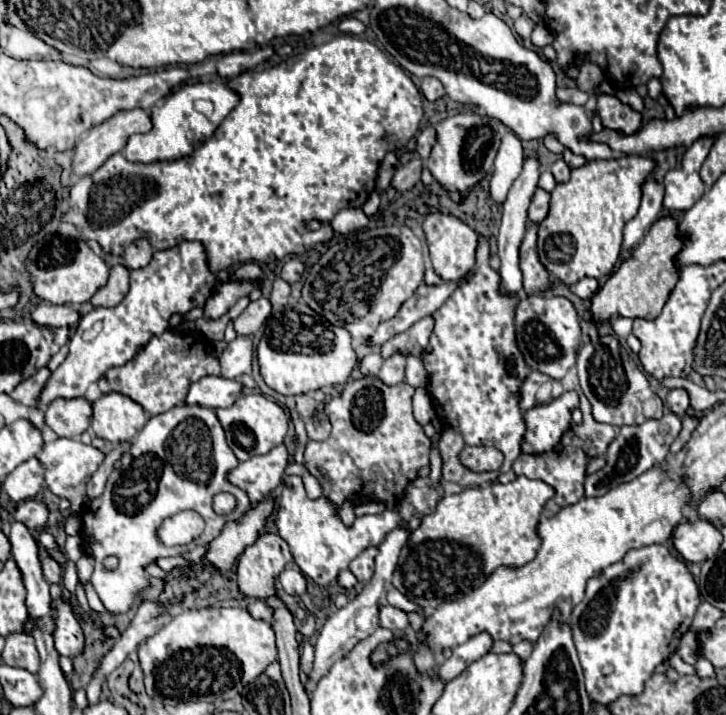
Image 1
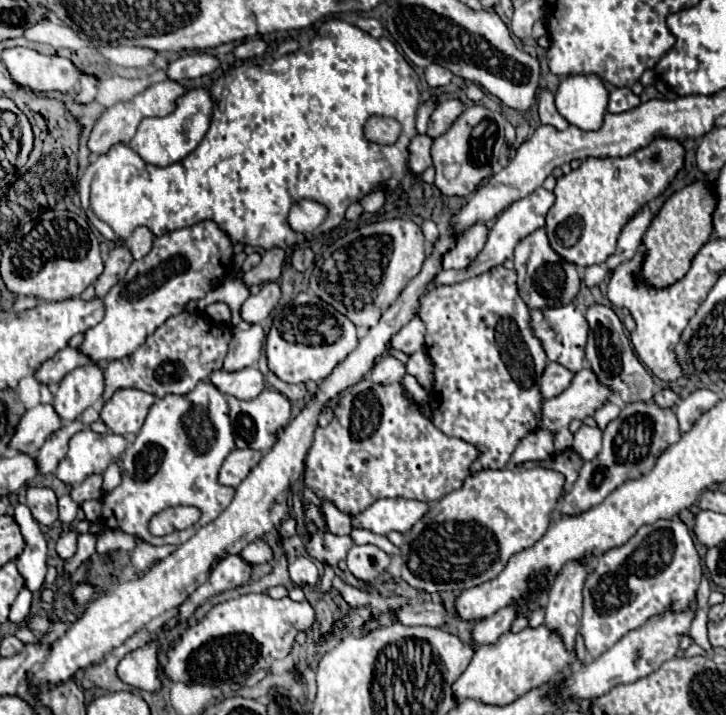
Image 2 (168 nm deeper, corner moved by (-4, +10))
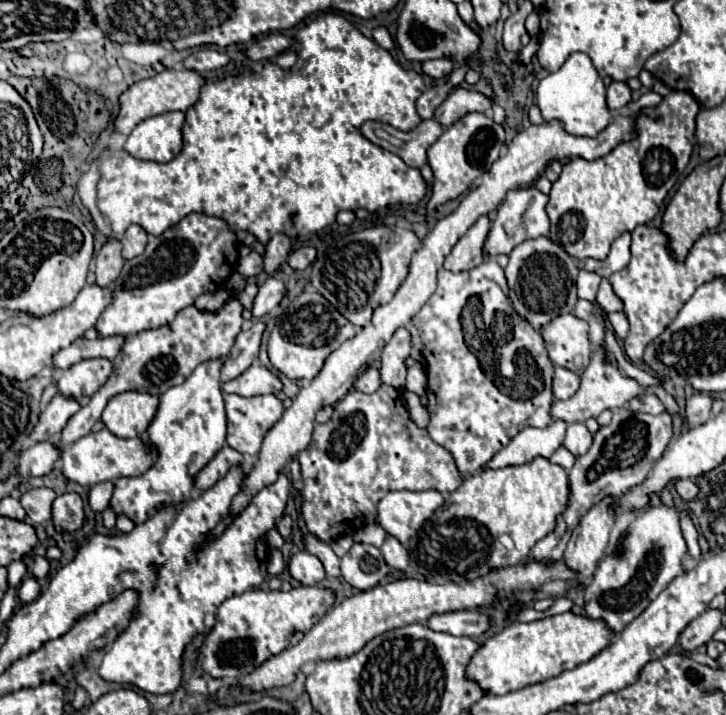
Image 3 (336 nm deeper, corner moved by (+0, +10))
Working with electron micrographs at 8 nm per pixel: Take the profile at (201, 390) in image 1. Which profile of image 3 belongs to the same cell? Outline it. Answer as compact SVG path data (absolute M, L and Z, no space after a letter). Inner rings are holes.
M253 364L235 380L223 384L225 392L239 396L259 396L259 394L279 394L283 390L281 380L261 364Z

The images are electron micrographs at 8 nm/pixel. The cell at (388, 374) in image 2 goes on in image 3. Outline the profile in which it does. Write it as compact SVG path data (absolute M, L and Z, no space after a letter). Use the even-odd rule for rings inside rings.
M369 368L369 370L365 370L357 380L355 380L355 390L359 390L359 392L375 392L377 388L379 388L379 384L381 384L381 380L379 380L379 370L375 370L375 368Z

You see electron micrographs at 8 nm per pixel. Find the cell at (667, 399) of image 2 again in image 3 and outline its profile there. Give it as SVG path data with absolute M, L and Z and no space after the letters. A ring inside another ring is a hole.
M645 394L645 396L641 396L641 398L633 398L633 400L629 402L629 408L631 408L631 412L635 412L635 414L639 414L639 412L659 414L659 412L663 412L663 404L661 404L659 398L653 396L653 394Z

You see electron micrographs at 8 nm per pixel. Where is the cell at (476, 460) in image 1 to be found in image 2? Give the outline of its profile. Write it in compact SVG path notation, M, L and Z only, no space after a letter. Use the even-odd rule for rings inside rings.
M359 380L341 392L333 412L335 418L327 428L317 428L313 444L305 458L305 484L319 496L329 498L339 510L355 516L369 508L379 498L415 498L423 502L437 502L445 494L461 488L469 476L471 464L479 458L479 450L459 438L449 438L433 426L421 408L413 408L413 400L405 394L401 382L377 384L373 380Z

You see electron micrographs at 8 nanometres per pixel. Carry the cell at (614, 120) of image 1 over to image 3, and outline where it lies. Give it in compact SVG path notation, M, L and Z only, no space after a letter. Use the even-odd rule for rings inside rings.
M611 82L607 88L607 106L611 110L623 108L631 100L631 90L625 82Z

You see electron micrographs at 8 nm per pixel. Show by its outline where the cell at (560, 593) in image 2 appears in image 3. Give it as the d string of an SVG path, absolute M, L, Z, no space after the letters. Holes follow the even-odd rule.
M605 496L571 532L563 560L571 570L577 572L579 580L593 576L597 562L607 552L609 532L615 524L615 502L615 496Z

